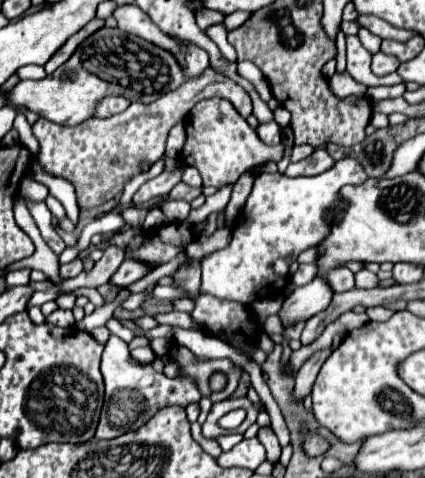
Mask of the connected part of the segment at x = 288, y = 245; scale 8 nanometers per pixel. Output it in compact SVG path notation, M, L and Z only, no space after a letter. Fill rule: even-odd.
M345 157L333 169L313 177L291 179L281 173L257 175L229 247L201 261L201 293L251 305L263 295L281 291L289 279L289 263L301 251L323 241L329 233L329 221L341 213L345 203L341 201L339 189L343 185L359 185L365 179L365 169L353 157Z

